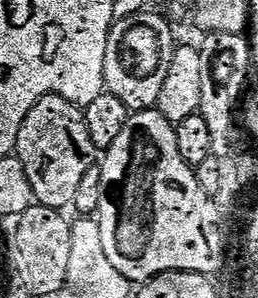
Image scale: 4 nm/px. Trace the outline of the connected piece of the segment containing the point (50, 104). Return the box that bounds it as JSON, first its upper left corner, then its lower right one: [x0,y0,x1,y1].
[16,95,96,209]

